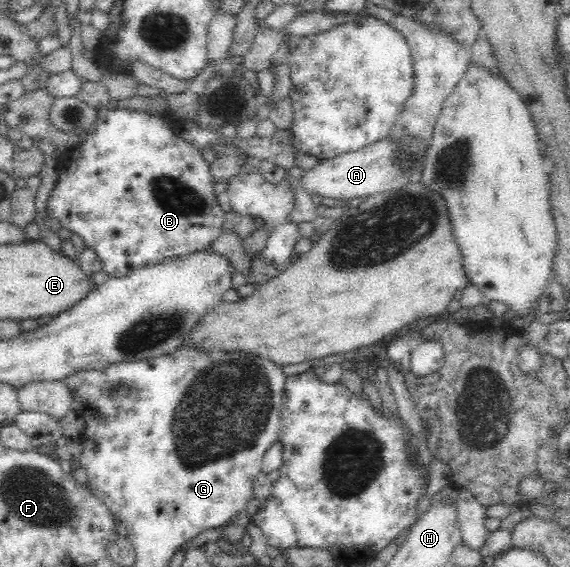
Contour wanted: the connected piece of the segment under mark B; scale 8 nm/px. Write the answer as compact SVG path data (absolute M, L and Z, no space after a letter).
M107 109L98 111L97 121L91 125L91 129L87 132L87 139L75 146L75 149L67 155L63 155L61 163L56 165L56 173L58 179L54 189L47 201L46 218L59 221L62 227L69 229L72 233L77 233L84 241L84 245L92 249L102 263L102 270L113 275L127 275L130 271L137 268L147 267L153 263L159 263L163 259L175 259L181 255L189 255L197 251L205 250L207 247L221 235L222 223L226 214L222 209L224 198L217 197L214 194L214 185L216 181L210 172L210 164L204 160L199 148L193 144L186 142L181 138L182 122L165 118L164 115L151 115L143 111L135 111L129 109Z

